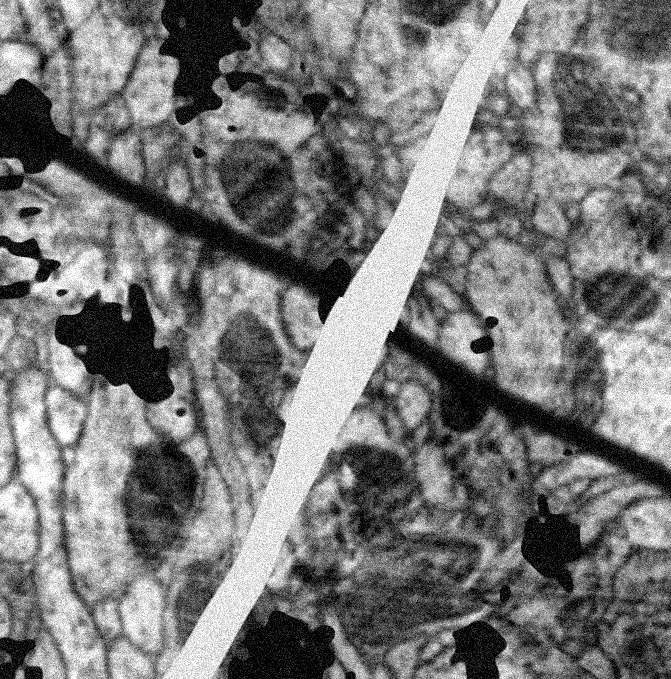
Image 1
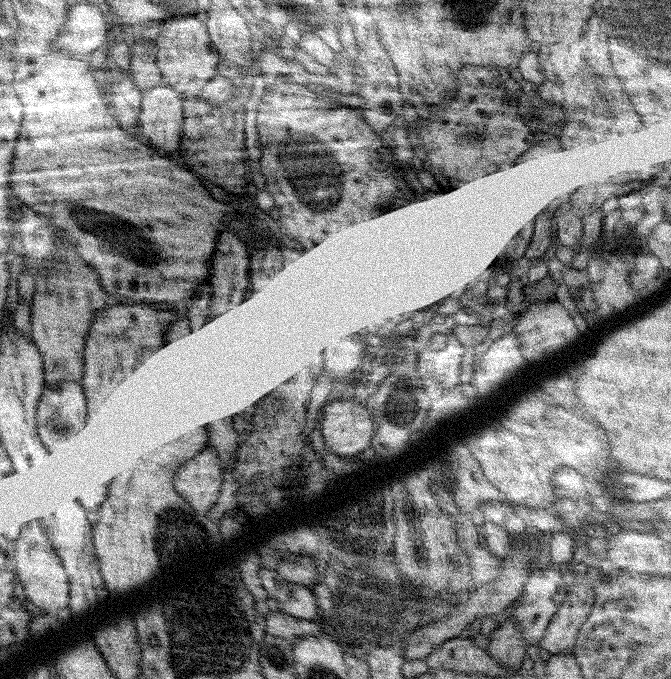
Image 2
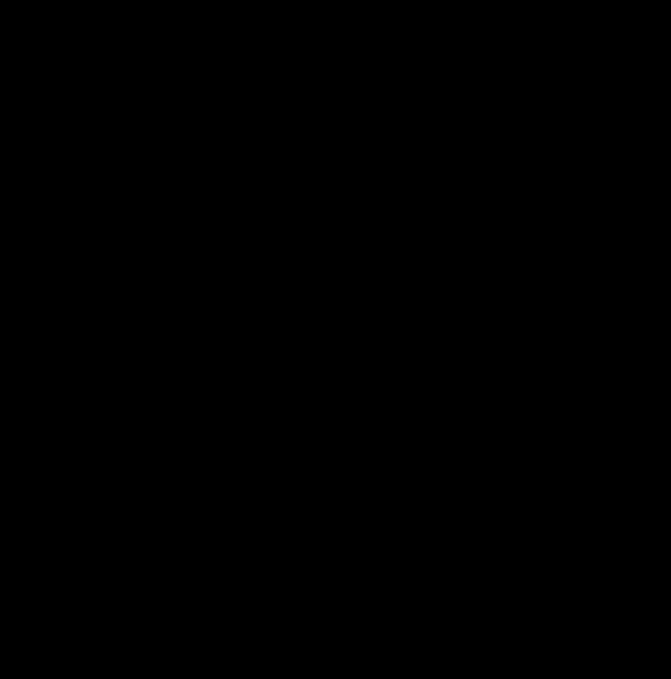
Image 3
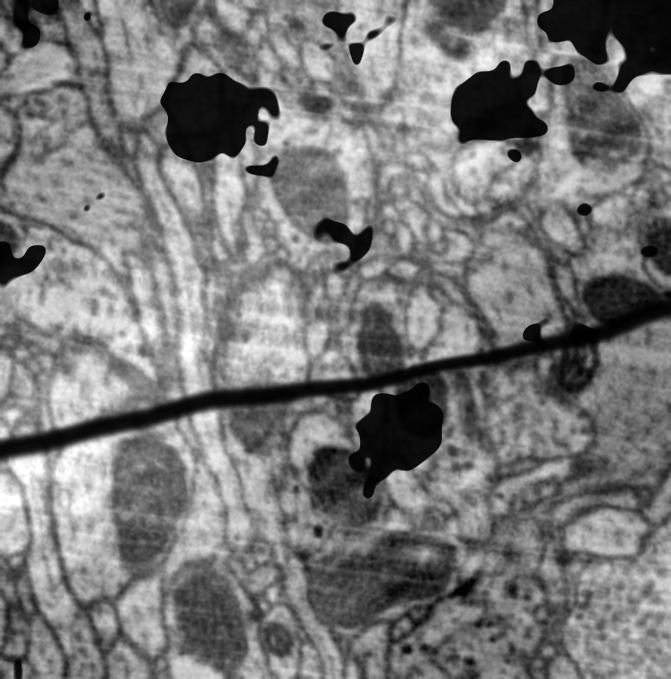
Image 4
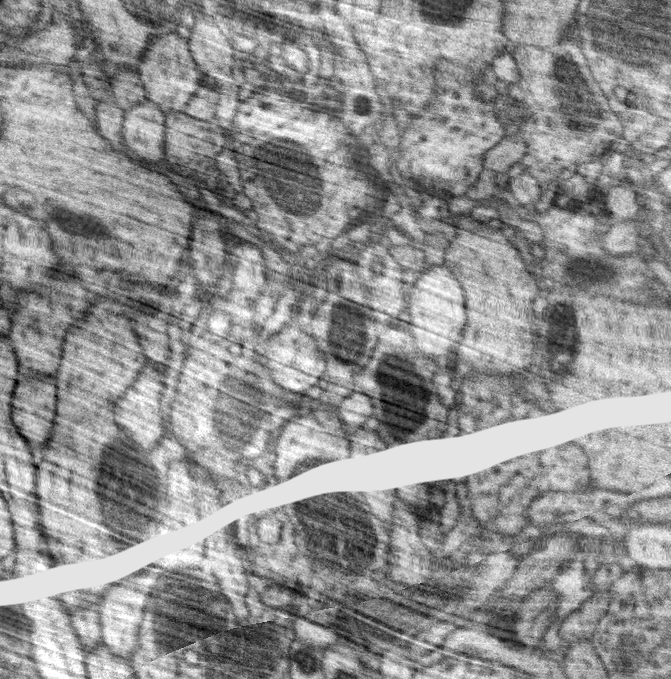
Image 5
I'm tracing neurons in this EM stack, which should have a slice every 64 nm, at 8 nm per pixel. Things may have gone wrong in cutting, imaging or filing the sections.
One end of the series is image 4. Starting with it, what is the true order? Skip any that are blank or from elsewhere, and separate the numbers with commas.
4, 1, 5, 2

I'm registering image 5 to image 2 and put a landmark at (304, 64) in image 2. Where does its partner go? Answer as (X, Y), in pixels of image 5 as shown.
(285, 75)

